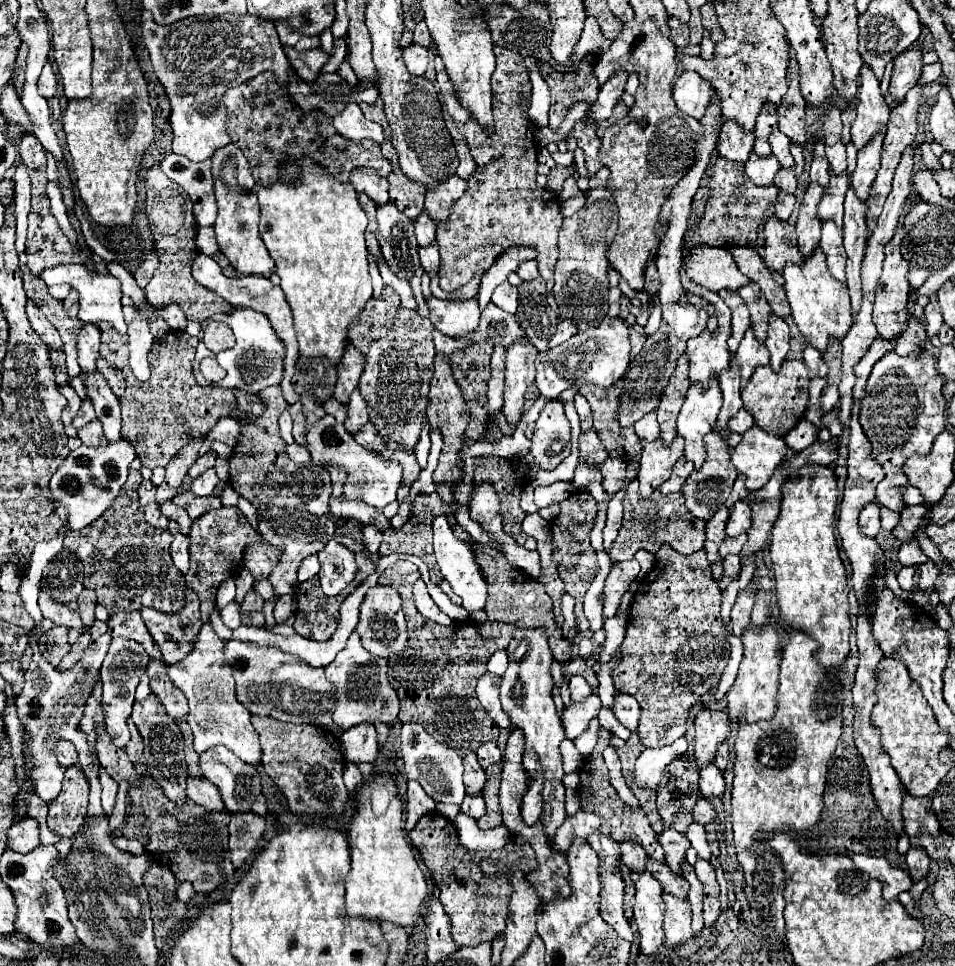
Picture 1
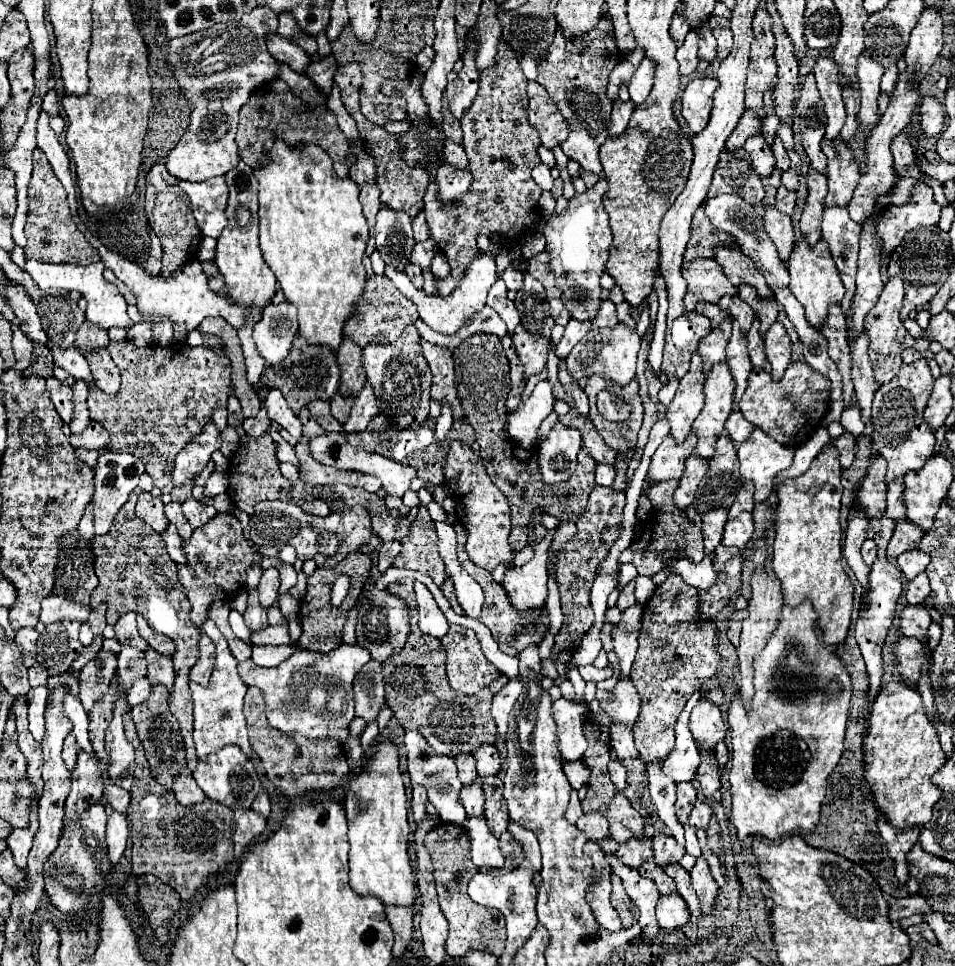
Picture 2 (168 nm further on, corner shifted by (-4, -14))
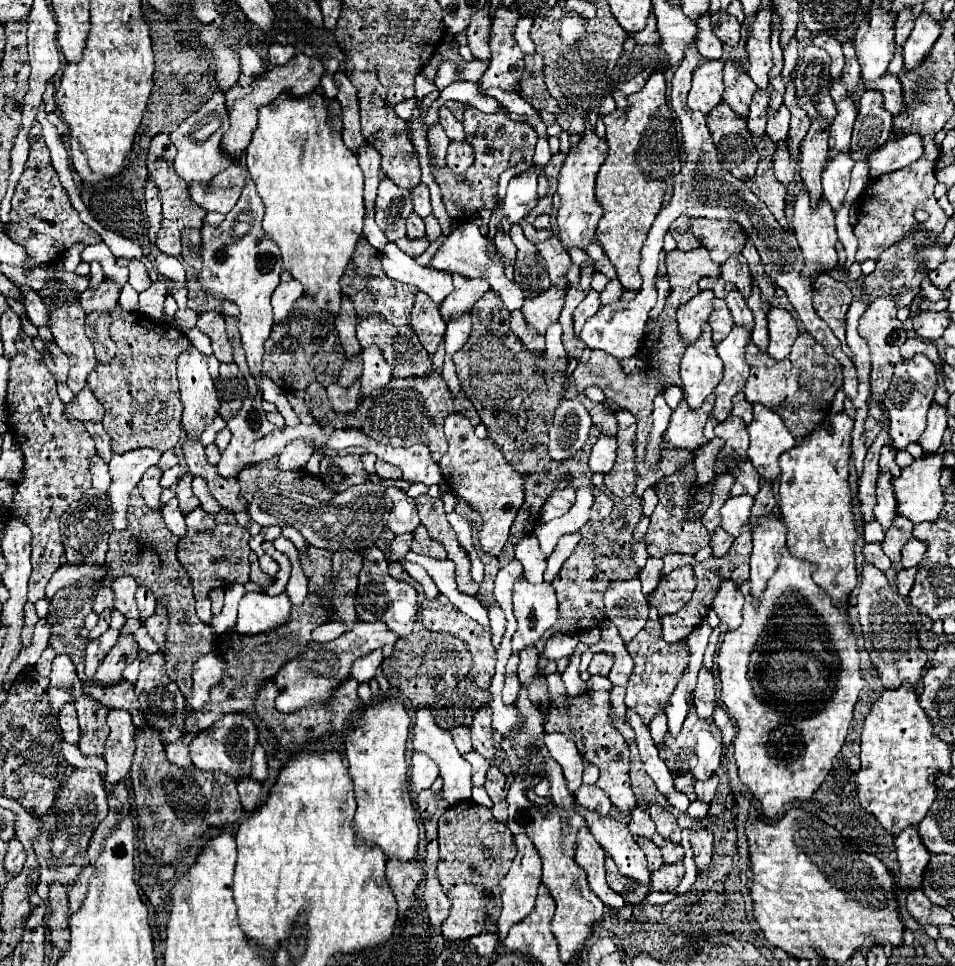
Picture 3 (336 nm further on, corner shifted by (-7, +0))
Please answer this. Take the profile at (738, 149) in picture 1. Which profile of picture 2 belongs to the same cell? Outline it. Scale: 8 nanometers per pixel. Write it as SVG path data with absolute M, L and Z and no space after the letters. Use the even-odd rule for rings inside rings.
M745 111L743 117L741 117L741 121L739 121L739 125L737 125L735 131L731 133L731 137L727 139L725 149L727 149L727 151L737 151L737 149L741 149L741 147L745 145L745 141L747 141L749 137L753 137L753 135L757 135L757 133L761 133L761 119L757 119L755 113Z

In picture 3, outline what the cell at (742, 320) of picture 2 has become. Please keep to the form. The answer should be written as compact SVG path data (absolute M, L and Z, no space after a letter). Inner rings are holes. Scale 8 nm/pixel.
M736 255L736 257L728 257L728 261L722 263L722 273L720 277L734 283L736 289L748 299L750 297L750 289L752 289L752 277L750 277L750 271L748 271L748 265L744 261L742 255Z

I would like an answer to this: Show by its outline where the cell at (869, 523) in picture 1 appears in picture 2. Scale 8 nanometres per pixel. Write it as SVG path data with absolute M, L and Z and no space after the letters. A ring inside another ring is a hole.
M865 539L863 547L861 547L861 557L863 557L865 565L871 567L873 561L875 561L875 555L877 555L877 545L875 545L875 541L873 541L873 539Z

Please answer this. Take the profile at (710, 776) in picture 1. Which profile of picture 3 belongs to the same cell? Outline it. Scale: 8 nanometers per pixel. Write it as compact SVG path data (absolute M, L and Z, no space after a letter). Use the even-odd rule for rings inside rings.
M688 693L688 703L690 703L690 711L688 717L682 725L682 731L678 737L670 737L670 733L666 733L664 741L660 743L658 751L662 761L668 765L672 775L678 773L692 773L696 779L704 781L708 777L714 775L714 771L720 765L722 759L722 737L720 737L720 729L714 725L714 721L704 721L700 717L696 717L696 711L692 709L692 697Z

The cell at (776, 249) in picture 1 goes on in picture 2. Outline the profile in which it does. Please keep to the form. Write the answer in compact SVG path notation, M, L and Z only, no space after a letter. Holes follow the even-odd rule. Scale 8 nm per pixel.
M767 209L763 223L767 235L771 237L771 241L779 251L779 259L785 263L795 249L795 233L791 227L791 217L779 213L777 209Z

